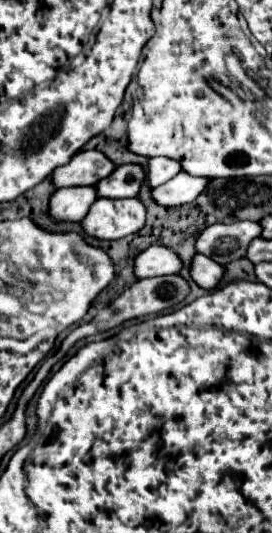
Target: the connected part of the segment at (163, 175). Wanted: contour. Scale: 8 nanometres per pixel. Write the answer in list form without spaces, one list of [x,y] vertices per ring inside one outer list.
[[[153,158],[145,166],[145,176],[147,176],[145,184],[151,188],[157,188],[159,184],[177,176],[179,172],[181,172],[181,166],[177,166],[177,162],[173,162],[171,158]]]

